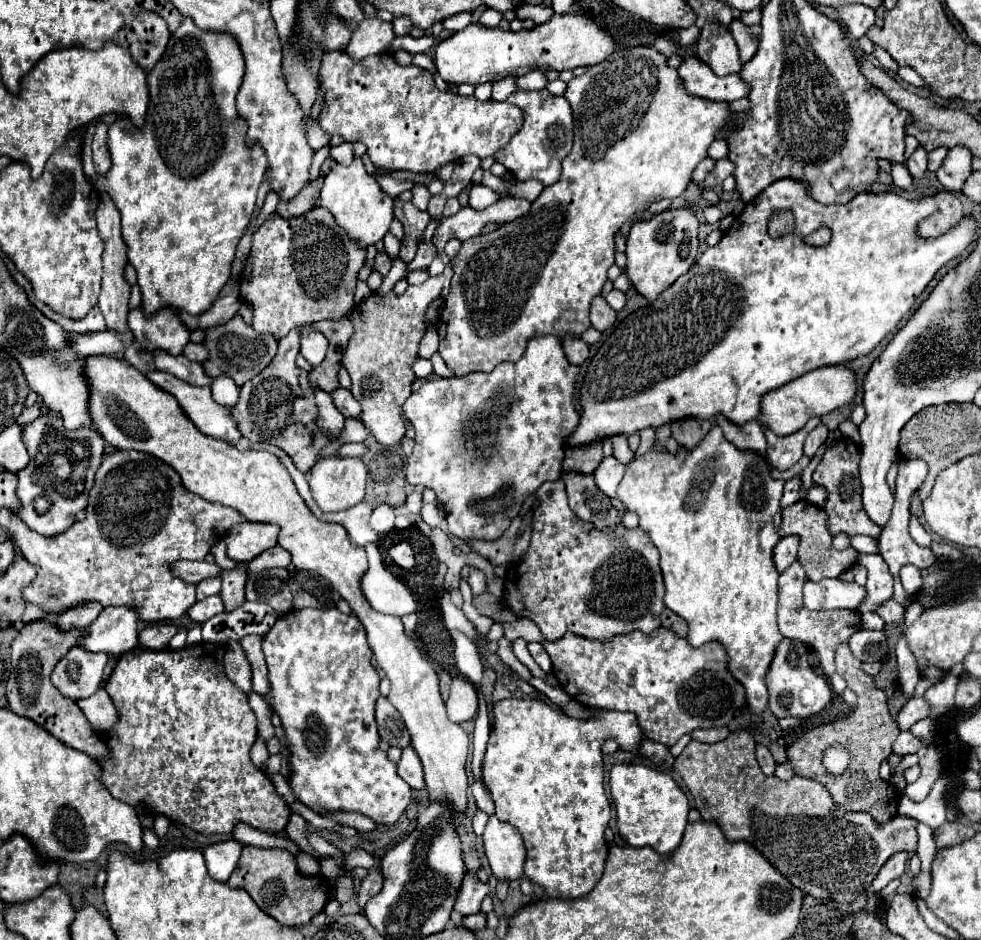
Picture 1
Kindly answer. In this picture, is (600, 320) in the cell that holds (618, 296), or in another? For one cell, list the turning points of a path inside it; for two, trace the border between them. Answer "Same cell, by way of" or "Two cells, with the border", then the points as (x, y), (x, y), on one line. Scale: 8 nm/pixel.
Two cells, with the border (605, 297), (607, 303), (609, 303), (609, 305), (611, 305), (611, 307), (613, 307), (613, 309), (615, 309), (616, 312), (618, 312)

